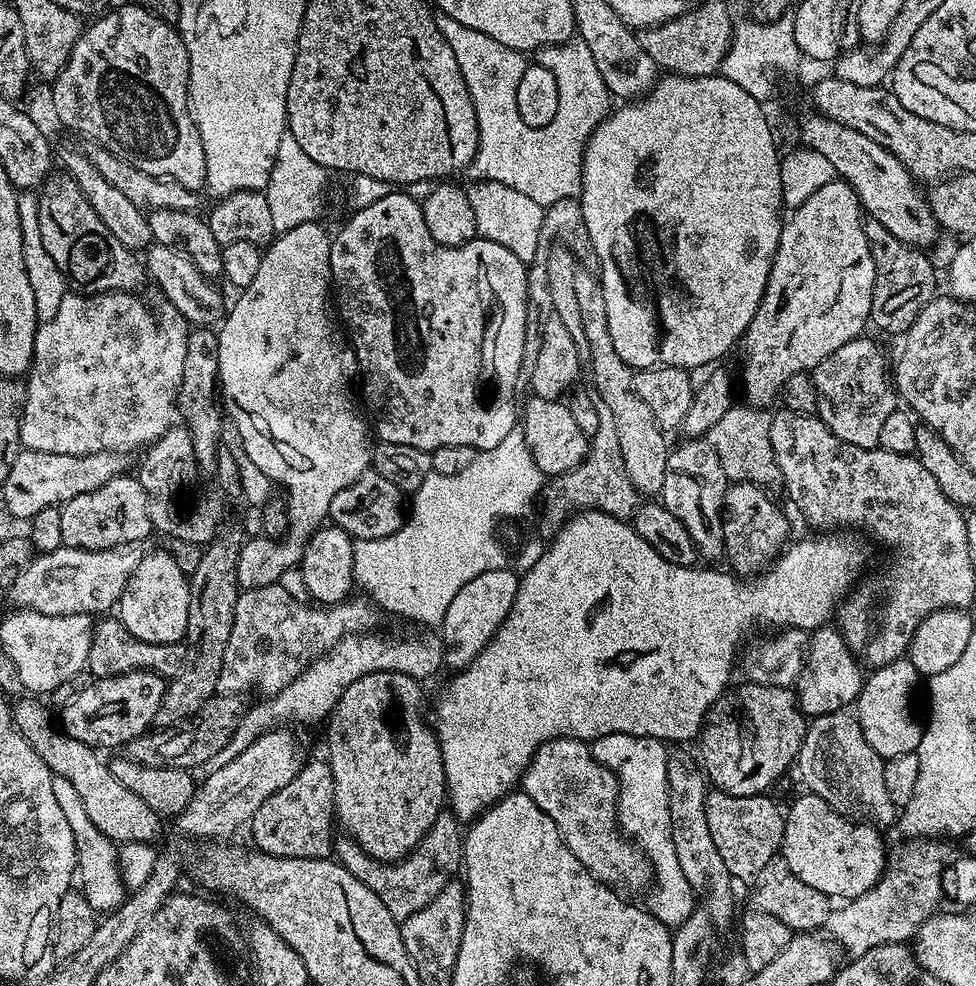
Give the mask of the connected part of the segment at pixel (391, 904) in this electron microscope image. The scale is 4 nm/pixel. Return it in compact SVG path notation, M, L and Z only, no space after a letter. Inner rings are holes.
M441 810L432 824L432 829L420 840L420 845L403 860L385 862L375 860L362 846L358 846L351 836L344 834L335 841L335 859L350 872L358 882L370 886L378 898L382 898L382 906L390 910L396 921L403 922L412 914L425 908L453 879L452 876L462 868L462 824L451 811Z

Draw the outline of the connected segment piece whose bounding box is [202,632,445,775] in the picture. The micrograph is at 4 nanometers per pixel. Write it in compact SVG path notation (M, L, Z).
M432 632L422 640L406 638L404 640L388 640L377 634L347 636L340 640L325 656L317 657L296 676L278 694L267 697L264 704L249 705L240 715L234 734L227 740L226 746L218 750L214 757L204 764L203 773L208 775L232 762L238 755L256 742L264 733L271 732L274 727L291 724L298 720L302 722L325 721L331 715L331 710L342 698L347 687L352 686L366 674L380 672L398 672L425 681L443 665L444 649L439 633Z

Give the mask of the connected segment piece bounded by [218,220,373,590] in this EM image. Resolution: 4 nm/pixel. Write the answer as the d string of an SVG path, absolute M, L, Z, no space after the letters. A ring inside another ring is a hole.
M316 220L294 224L290 230L279 233L263 249L262 266L258 266L254 282L237 295L240 297L236 305L227 309L218 328L218 388L223 399L232 403L226 408L227 419L244 443L243 455L248 456L273 485L284 487L290 526L282 538L245 539L241 543L236 581L244 590L281 583L286 570L299 565L308 539L328 520L334 494L346 490L346 486L369 471L372 462L373 445L368 444L370 428L366 420L364 425L352 397L352 379L358 376L356 352L333 309L332 312L328 309L333 287L331 249L330 232Z

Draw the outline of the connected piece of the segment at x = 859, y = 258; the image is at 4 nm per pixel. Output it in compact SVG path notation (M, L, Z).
M834 179L827 182L820 190L815 190L810 198L802 202L798 207L791 209L788 220L783 221L780 230L780 241L778 250L774 254L774 262L770 266L770 278L766 282L766 290L762 294L762 302L750 322L750 326L744 332L742 337L742 348L744 344L744 369L741 370L740 376L744 379L744 396L753 408L767 409L768 404L776 404L780 392L784 389L786 378L794 378L794 374L799 372L811 373L812 369L819 366L822 358L830 358L838 346L846 346L846 342L856 339L865 331L864 327L869 327L870 317L872 315L872 291L874 290L874 278L876 277L876 263L870 254L870 242L866 242L864 233L865 213L860 207L860 196L852 189L849 184L842 179Z

